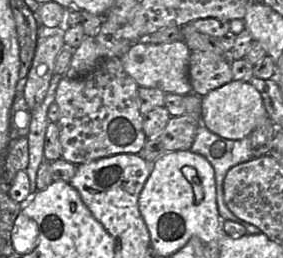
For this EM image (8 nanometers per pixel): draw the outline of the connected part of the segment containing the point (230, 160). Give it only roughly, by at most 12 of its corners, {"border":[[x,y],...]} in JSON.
{"border":[[200,124],[190,150],[214,168],[221,218],[248,234],[261,229],[232,213],[224,201],[229,169],[254,158],[249,136],[226,139]]}

